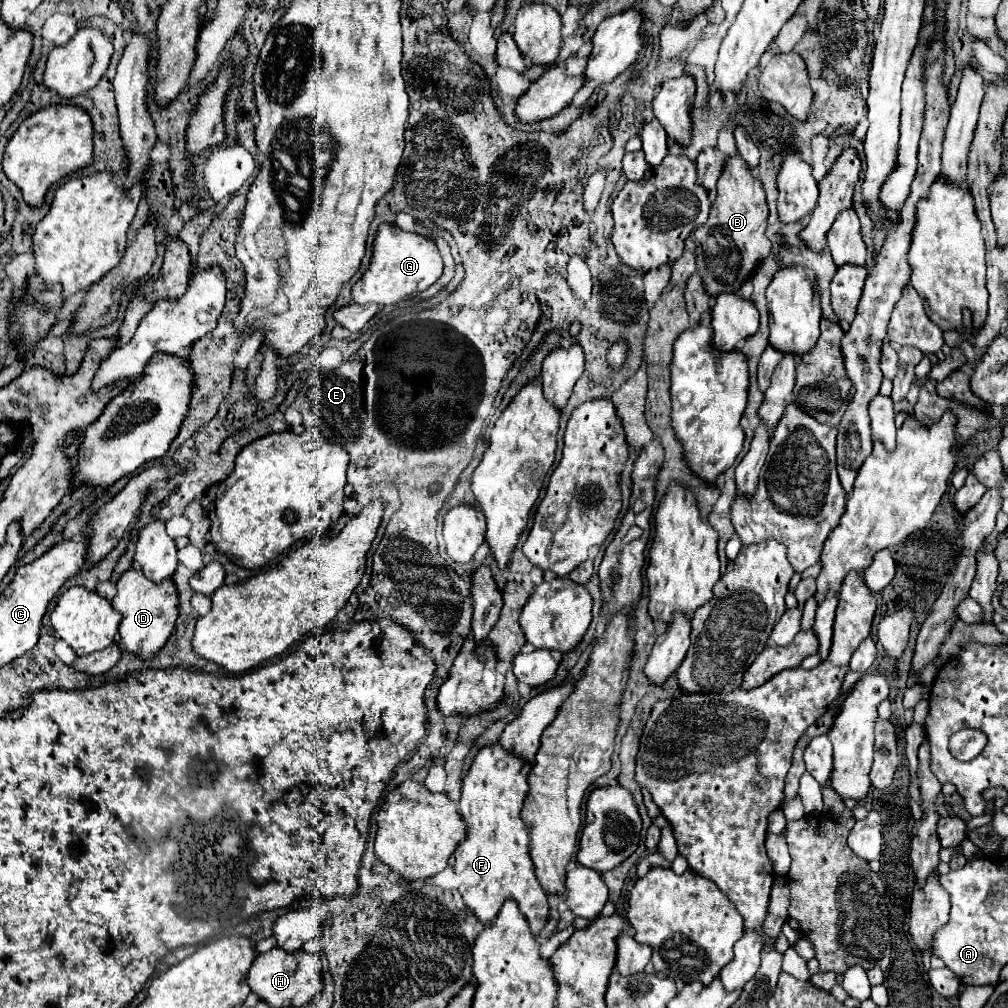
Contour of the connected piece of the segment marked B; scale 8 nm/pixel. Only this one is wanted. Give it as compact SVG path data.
M742 125L734 129L738 153L736 157L730 157L722 169L722 175L718 179L718 193L710 209L710 217L706 221L706 239L700 243L702 253L706 257L698 257L698 273L702 275L706 291L716 297L720 293L734 293L740 289L740 285L752 275L752 271L758 267L758 263L768 257L770 253L770 241L764 235L766 229L766 217L768 217L768 205L766 205L766 193L760 183L752 175L750 169L758 165L760 151L752 143L750 135L744 131Z

